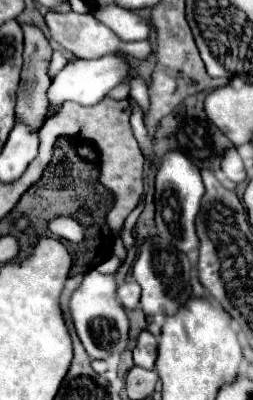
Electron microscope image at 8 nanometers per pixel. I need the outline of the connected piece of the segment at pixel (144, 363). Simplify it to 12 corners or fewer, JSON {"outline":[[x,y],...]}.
{"outline":[[142,332],[134,348],[134,364],[152,370],[158,340]]}

